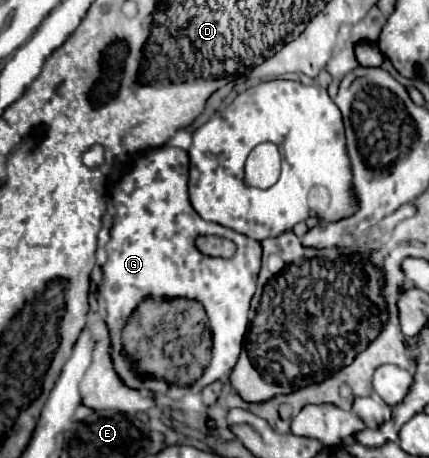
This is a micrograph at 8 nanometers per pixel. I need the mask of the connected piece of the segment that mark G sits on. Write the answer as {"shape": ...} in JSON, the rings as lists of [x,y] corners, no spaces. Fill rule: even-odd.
{"shape":[[[162,145],[156,149],[142,151],[136,159],[130,163],[132,167],[128,173],[124,173],[112,187],[110,191],[110,201],[116,209],[114,215],[114,225],[110,229],[110,241],[106,243],[106,253],[108,259],[102,265],[102,299],[106,301],[106,325],[110,331],[110,341],[112,341],[112,355],[114,357],[124,357],[122,351],[122,341],[118,335],[118,329],[124,329],[132,309],[140,305],[148,295],[156,299],[172,299],[172,297],[190,297],[196,299],[204,305],[206,315],[210,319],[212,327],[212,361],[210,367],[206,367],[204,375],[192,385],[196,391],[202,391],[206,385],[224,379],[232,373],[234,365],[238,363],[240,351],[242,351],[242,341],[248,329],[248,311],[250,311],[250,301],[256,291],[256,279],[260,271],[260,257],[262,257],[262,247],[260,241],[248,239],[242,233],[236,233],[232,229],[226,229],[218,223],[210,223],[200,219],[200,215],[192,209],[190,199],[188,199],[188,153],[184,149],[172,147],[172,145]],[[200,235],[220,235],[224,239],[230,239],[236,243],[236,253],[230,259],[220,259],[220,257],[210,257],[204,255],[196,249],[194,241]]]}

